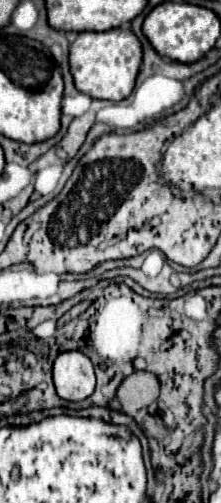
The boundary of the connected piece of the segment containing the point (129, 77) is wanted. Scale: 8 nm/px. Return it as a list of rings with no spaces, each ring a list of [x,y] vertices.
[[[127,26],[105,32],[81,32],[77,40],[71,44],[69,52],[71,74],[77,90],[89,94],[91,98],[113,102],[123,100],[133,92],[141,60],[143,60],[141,40]]]

